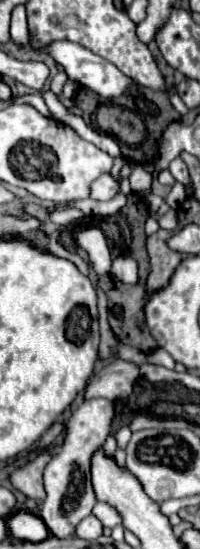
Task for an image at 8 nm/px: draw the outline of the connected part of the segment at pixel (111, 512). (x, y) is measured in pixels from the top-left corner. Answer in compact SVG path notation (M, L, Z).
M98 501L98 503L94 505L94 511L92 511L92 513L102 521L104 527L116 527L116 525L122 525L120 513L118 513L112 505L108 505L108 503Z

